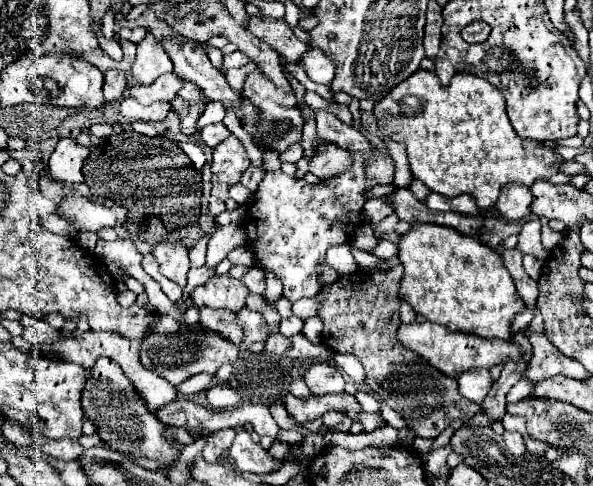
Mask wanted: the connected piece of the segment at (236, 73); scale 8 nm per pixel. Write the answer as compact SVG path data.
M249 62L247 65L241 68L229 69L225 73L225 77L229 85L237 92L243 91L243 84L246 76L256 69L256 64Z

